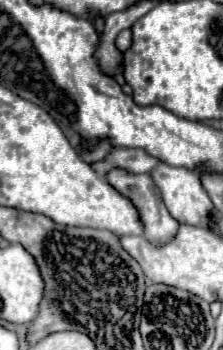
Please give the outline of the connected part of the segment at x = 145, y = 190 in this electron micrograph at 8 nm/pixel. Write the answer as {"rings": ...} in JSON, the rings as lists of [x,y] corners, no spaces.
{"rings":[[[111,168],[105,180],[137,208],[143,222],[143,234],[149,242],[161,244],[175,236],[179,222],[173,220],[161,200],[161,190],[153,182],[151,174],[131,174],[125,168]]]}

